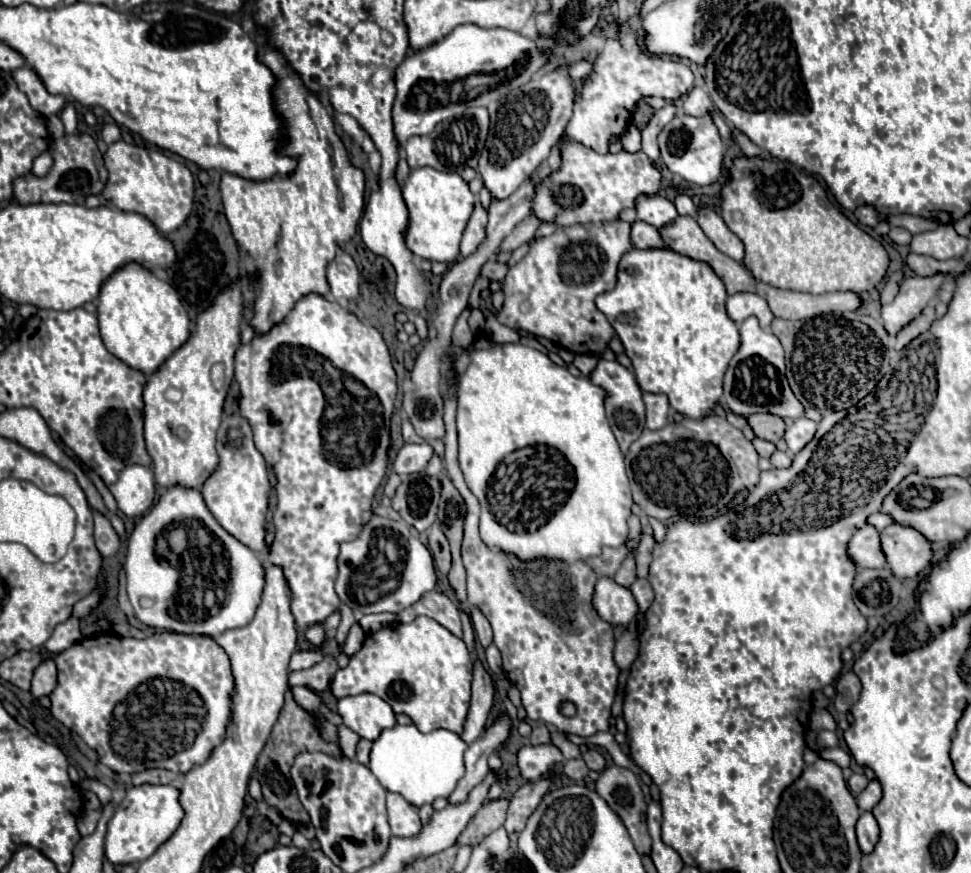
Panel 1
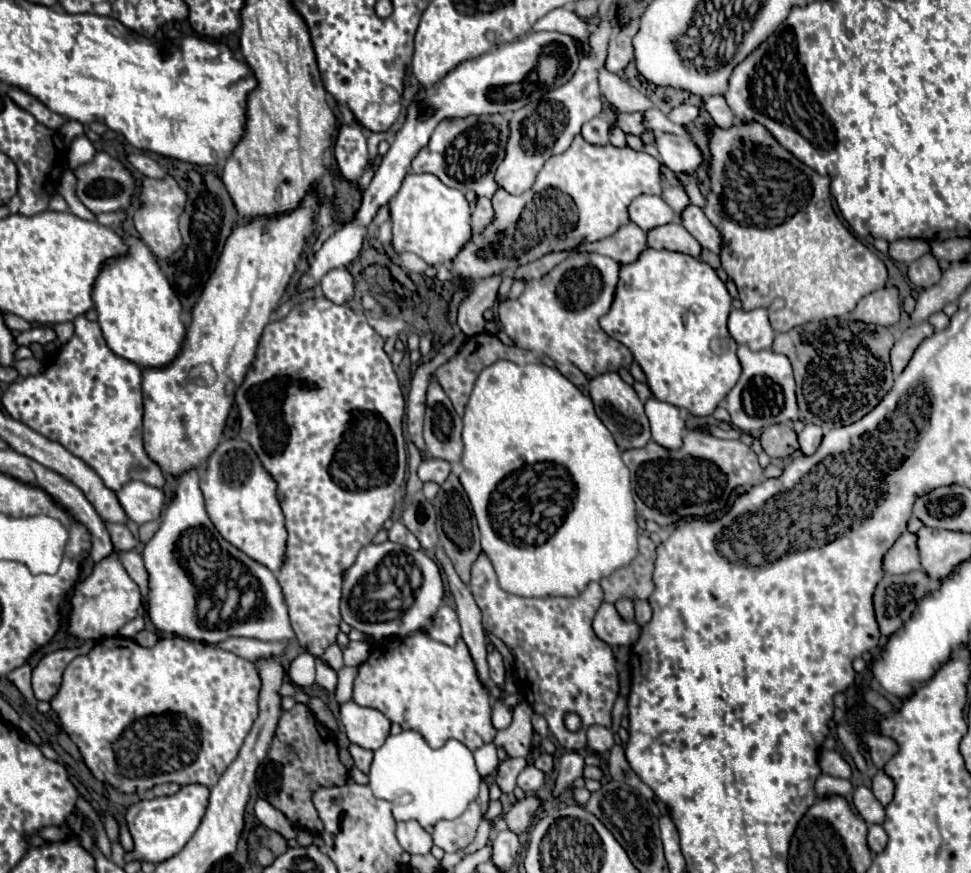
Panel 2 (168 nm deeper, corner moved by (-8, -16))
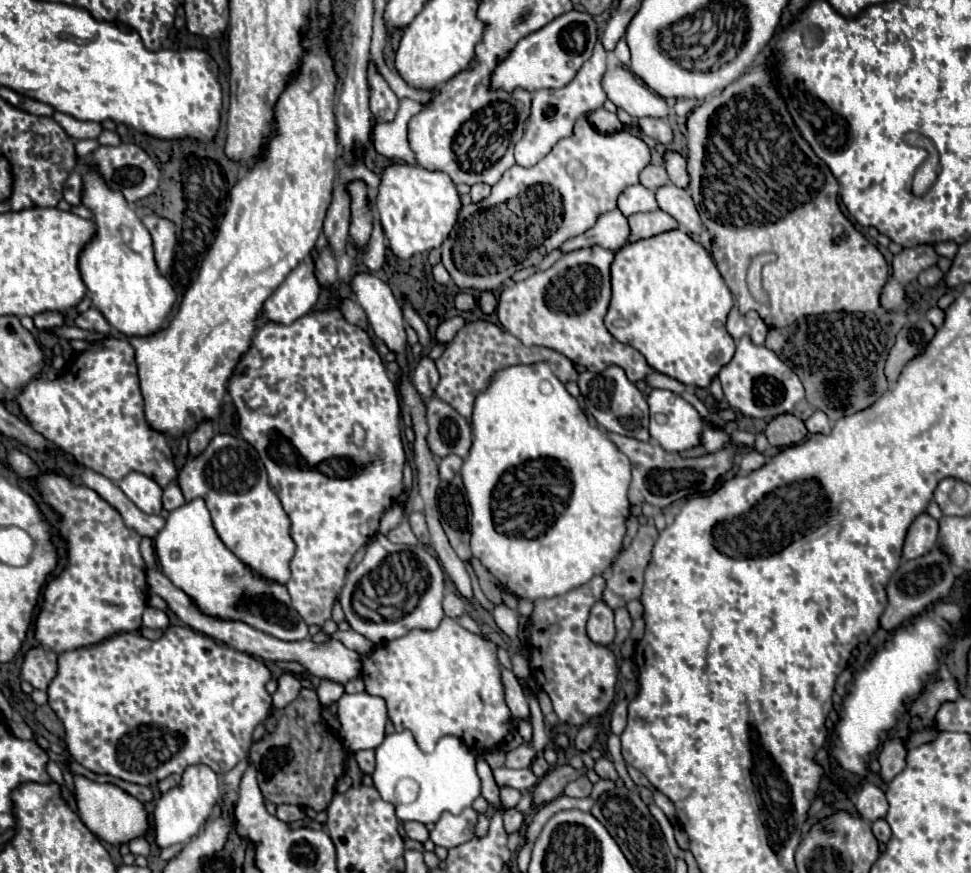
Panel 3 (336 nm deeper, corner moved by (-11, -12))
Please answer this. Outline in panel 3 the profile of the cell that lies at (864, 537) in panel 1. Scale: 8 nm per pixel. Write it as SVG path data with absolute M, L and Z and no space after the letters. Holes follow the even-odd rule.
M920 514L908 528L906 542L902 548L902 558L914 560L932 552L932 548L936 546L936 540L938 540L938 522L928 514Z

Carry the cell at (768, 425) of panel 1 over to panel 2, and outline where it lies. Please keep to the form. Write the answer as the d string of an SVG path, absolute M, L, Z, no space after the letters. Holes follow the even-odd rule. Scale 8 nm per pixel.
M773 424L765 428L761 434L761 444L771 458L787 458L799 450L797 434L789 424Z

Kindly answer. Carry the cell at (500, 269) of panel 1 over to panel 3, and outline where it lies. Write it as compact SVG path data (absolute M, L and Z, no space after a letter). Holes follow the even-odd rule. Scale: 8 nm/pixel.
M612 210L612 212L602 214L598 218L596 226L590 228L588 232L584 232L572 240L566 240L560 246L560 252L568 254L572 250L592 248L592 246L600 246L610 252L618 252L626 244L628 244L628 218L620 210Z

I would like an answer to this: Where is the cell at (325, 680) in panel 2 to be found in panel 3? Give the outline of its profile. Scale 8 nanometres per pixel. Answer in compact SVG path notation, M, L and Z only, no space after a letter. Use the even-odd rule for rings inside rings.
M320 680L320 686L318 686L316 692L318 692L318 698L320 698L322 706L332 706L344 694L344 686L336 684L332 680Z

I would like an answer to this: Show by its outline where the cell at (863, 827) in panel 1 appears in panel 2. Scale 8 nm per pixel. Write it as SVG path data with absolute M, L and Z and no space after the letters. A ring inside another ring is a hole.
M873 824L873 826L869 828L867 842L869 842L869 848L871 848L871 852L873 852L873 854L879 854L879 852L885 848L885 844L887 844L887 832L883 830L883 826L879 826L879 824Z

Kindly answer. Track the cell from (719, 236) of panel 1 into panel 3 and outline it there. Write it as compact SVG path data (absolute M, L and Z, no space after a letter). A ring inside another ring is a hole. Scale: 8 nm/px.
M668 182L656 190L656 200L660 210L668 212L672 218L678 220L680 230L696 232L696 234L704 230L700 214L696 212L696 204L692 204L692 196L688 196L686 190Z

